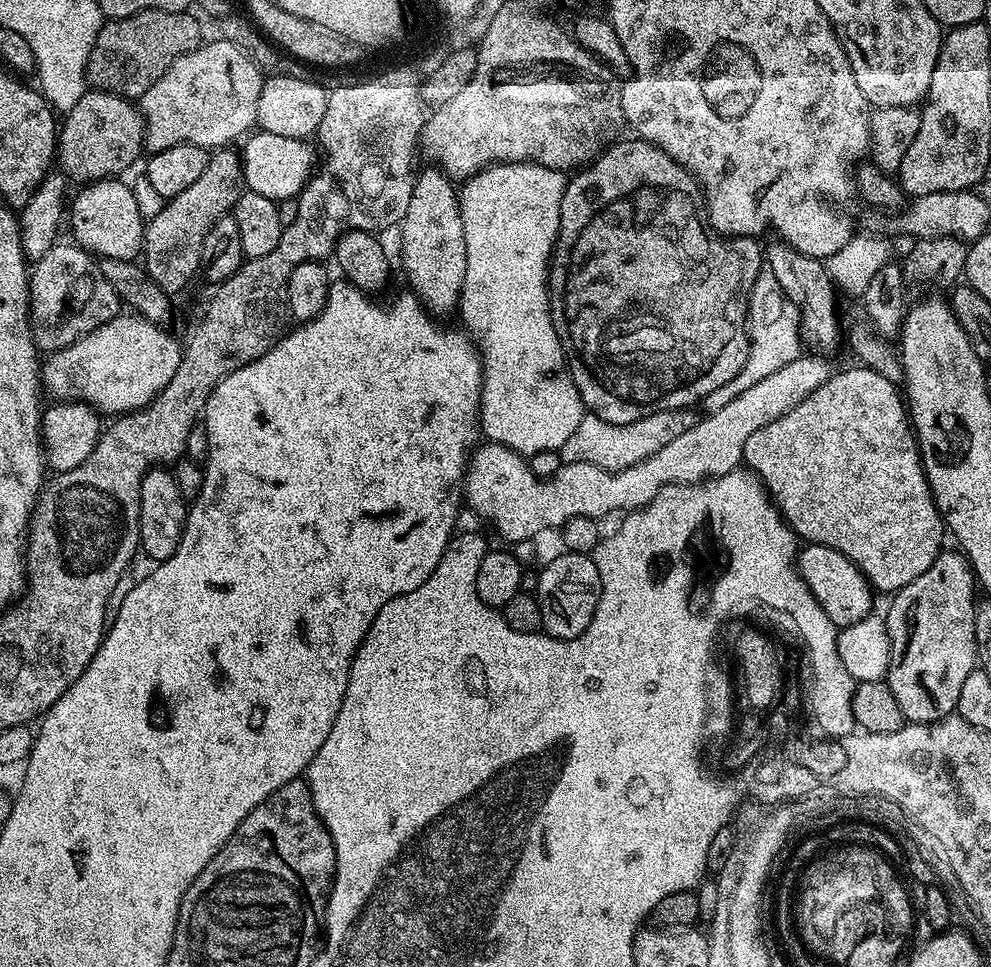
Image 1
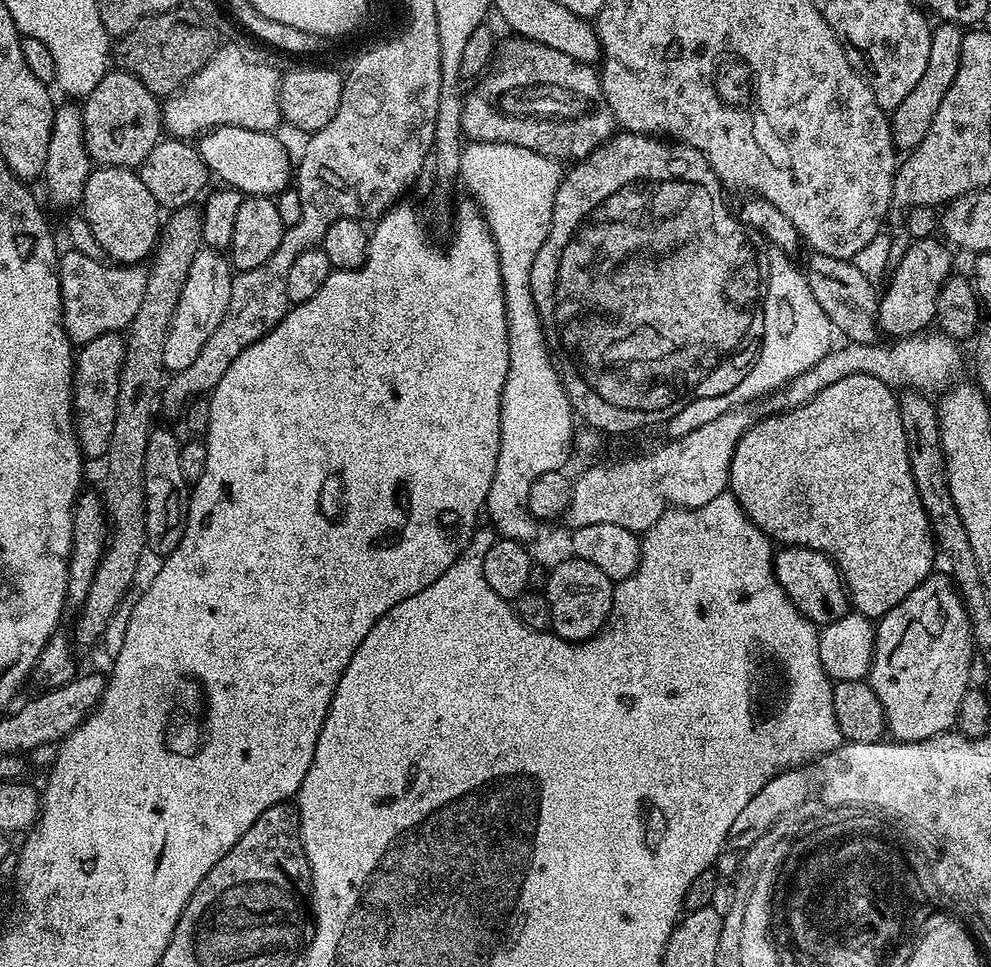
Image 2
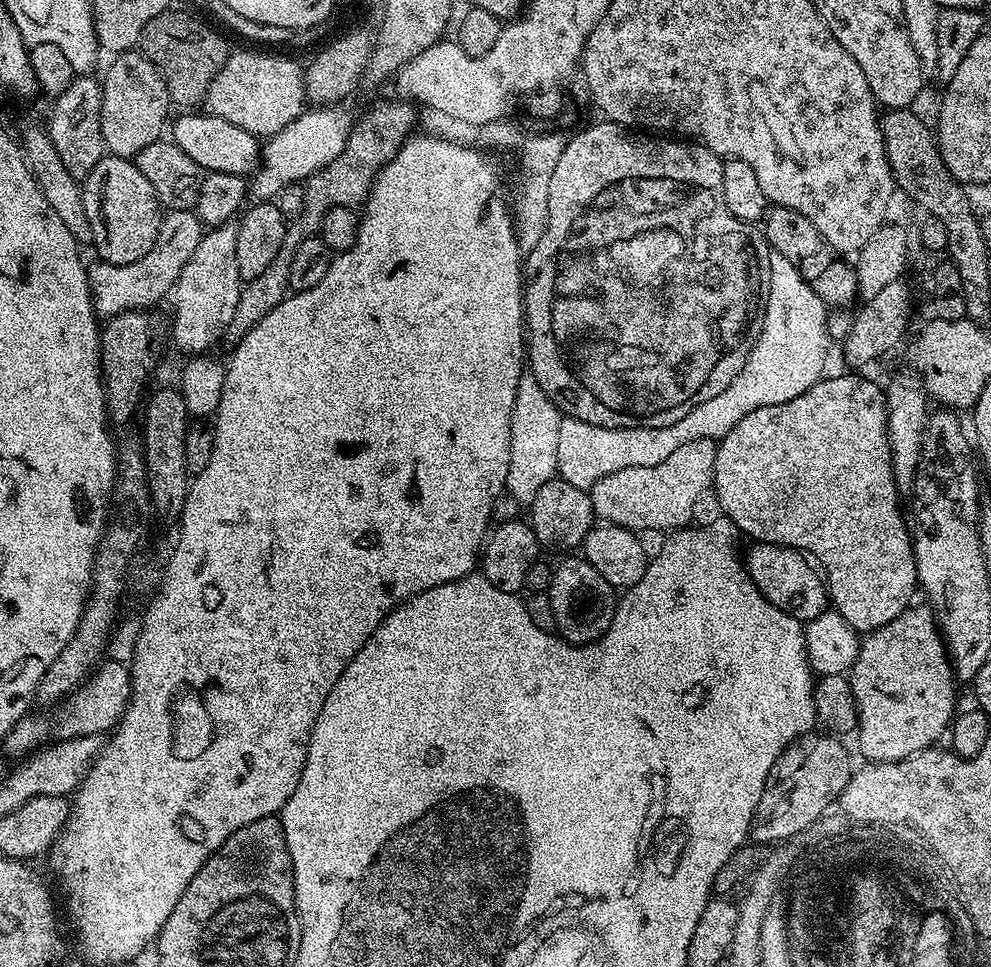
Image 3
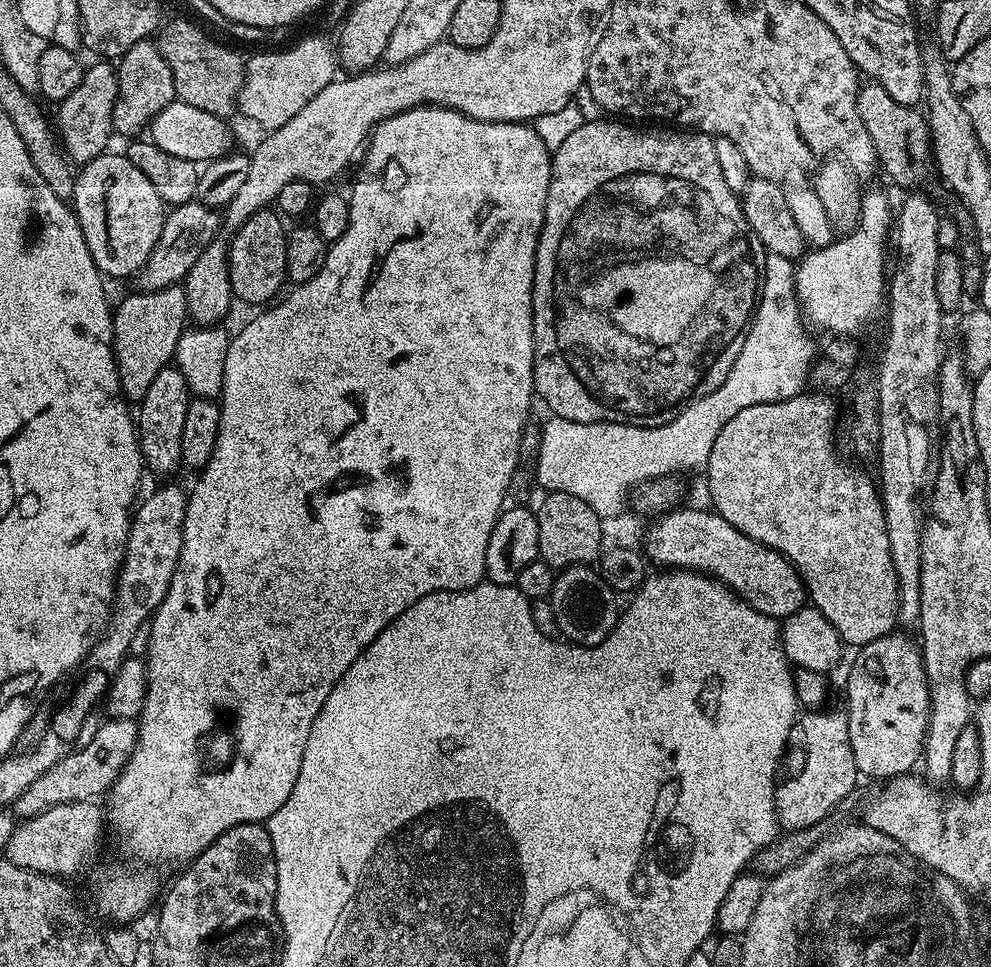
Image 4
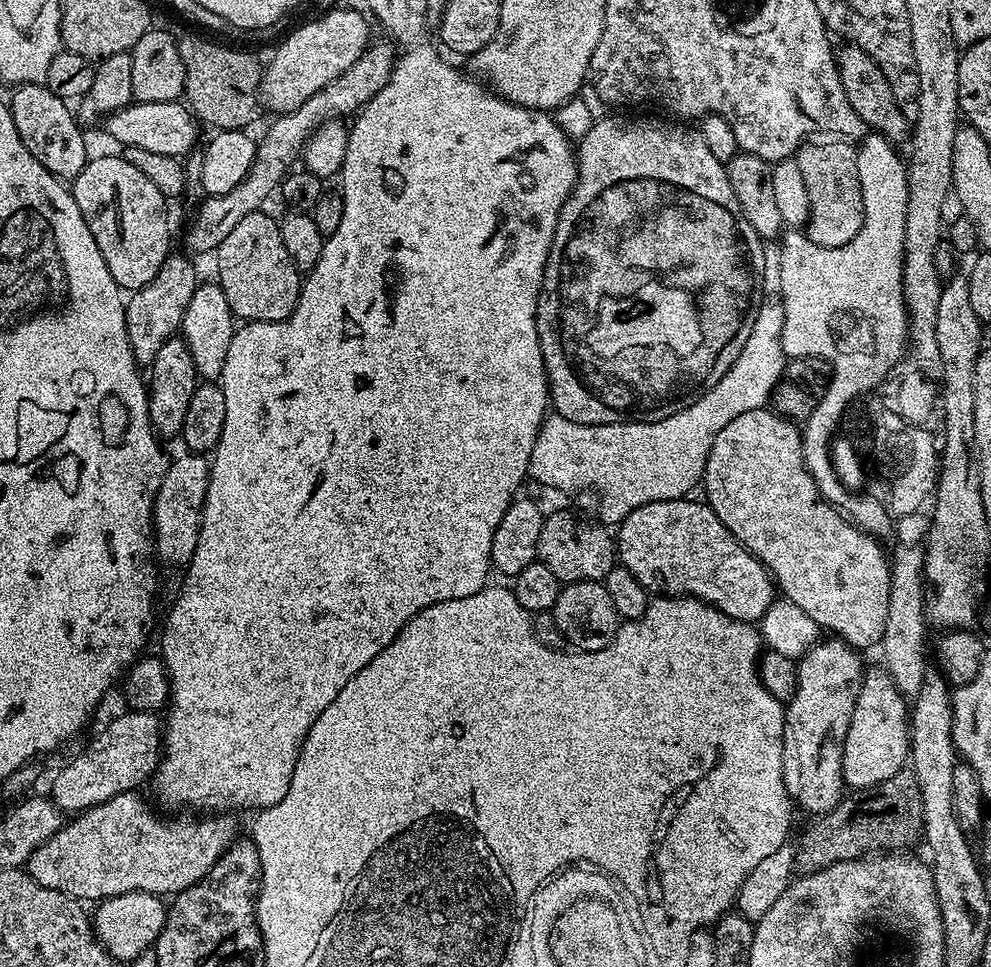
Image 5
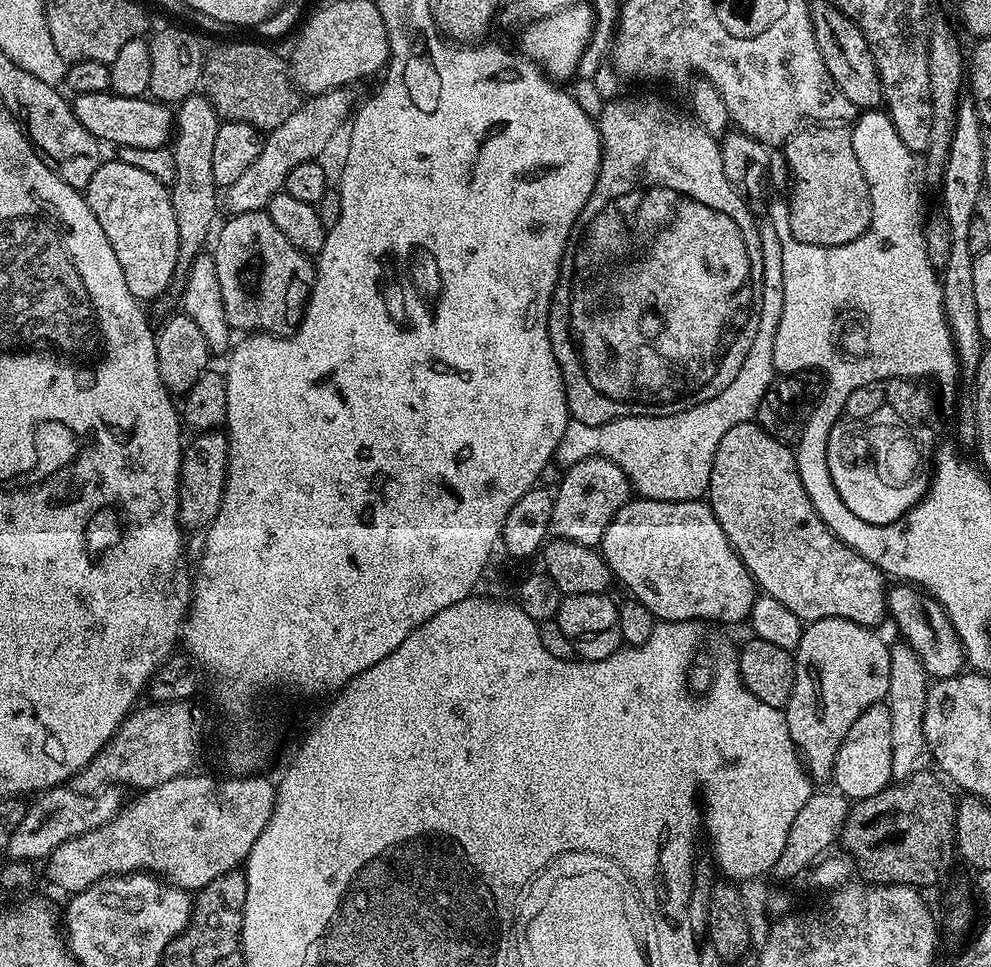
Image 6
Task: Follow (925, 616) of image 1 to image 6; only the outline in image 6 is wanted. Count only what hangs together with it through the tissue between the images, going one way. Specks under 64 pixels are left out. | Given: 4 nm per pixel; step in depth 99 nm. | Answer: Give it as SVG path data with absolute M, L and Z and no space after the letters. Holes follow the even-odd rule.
M887 703L871 704L863 714L850 726L842 746L832 763L830 777L835 791L848 797L849 801L865 800L888 787L893 779L890 770L890 710Z

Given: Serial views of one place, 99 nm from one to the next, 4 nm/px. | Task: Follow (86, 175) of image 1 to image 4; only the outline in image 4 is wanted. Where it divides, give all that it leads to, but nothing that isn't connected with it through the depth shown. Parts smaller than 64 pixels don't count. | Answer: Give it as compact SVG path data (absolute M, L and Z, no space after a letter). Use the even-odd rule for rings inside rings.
M151 40L134 42L124 56L119 57L116 68L118 92L117 102L113 110L113 129L117 133L136 138L140 132L151 125L152 119L166 106L170 106L176 99L174 90L174 74L170 74L170 66L166 66L166 58L158 50L158 46Z

